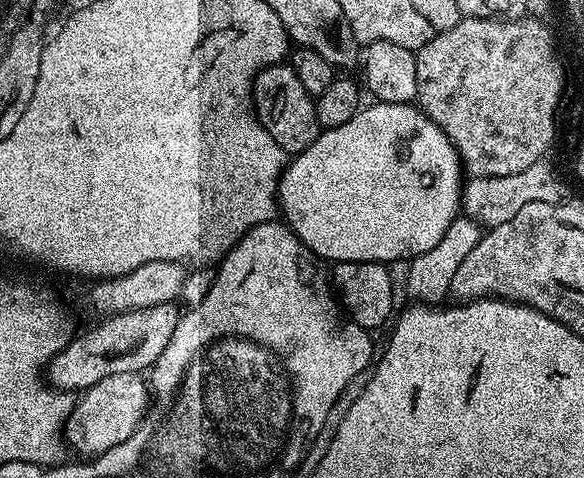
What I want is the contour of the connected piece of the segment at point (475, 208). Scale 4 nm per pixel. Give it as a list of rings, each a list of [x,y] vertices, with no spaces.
[[[541,159],[523,172],[508,174],[505,177],[489,175],[486,178],[472,177],[467,180],[462,190],[462,209],[476,223],[489,229],[512,220],[528,204],[534,204],[536,201],[556,204],[563,202],[567,195],[566,187],[558,179],[555,171]]]

